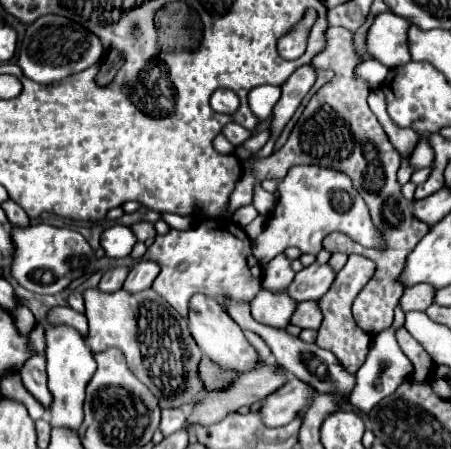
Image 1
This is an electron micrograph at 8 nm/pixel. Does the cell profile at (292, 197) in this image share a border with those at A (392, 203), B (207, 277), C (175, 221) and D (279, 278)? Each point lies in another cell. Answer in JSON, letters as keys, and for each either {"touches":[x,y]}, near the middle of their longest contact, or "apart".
{"A":{"touches":[360,197]},"B":{"touches":[254,256]},"C":"apart","D":{"touches":[273,257]}}

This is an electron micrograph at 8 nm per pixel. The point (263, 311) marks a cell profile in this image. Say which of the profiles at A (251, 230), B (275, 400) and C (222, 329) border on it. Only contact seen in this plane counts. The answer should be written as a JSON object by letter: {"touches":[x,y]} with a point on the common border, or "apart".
{"A":"apart","B":"apart","C":"apart"}

